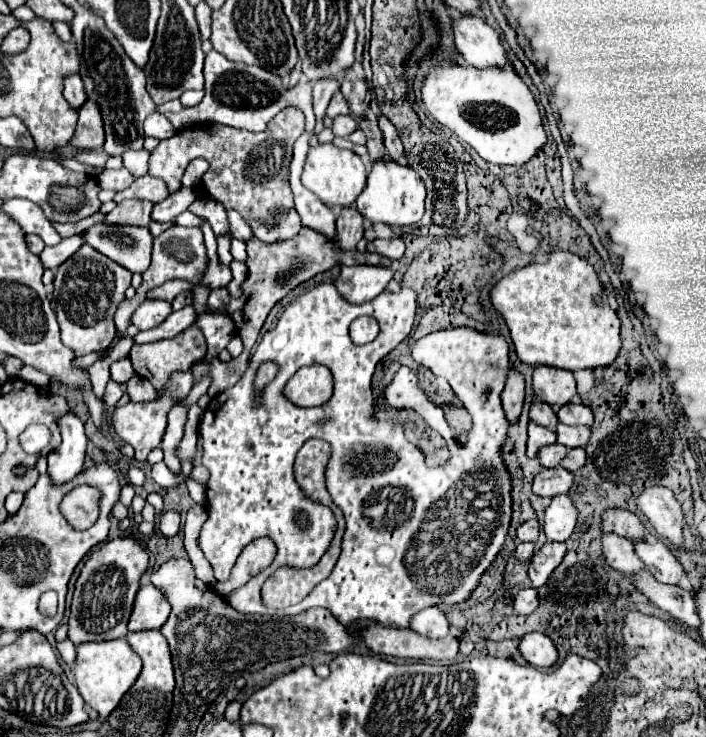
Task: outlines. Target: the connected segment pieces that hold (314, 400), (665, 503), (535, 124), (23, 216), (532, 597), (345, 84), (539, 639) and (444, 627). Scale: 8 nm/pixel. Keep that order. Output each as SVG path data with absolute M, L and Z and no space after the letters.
M322 364L300 368L284 388L284 394L296 406L322 406L332 396L332 374Z
M664 486L646 488L636 498L636 504L642 510L642 514L648 516L650 524L660 536L670 540L678 548L684 546L684 536L682 536L684 516L682 516L680 502L674 498L672 490Z
M460 64L434 66L424 80L422 102L438 124L450 128L486 162L522 166L546 144L536 100L512 68L478 70Z
M12 198L12 200L6 200L4 202L4 206L2 206L2 210L8 214L8 216L12 216L20 226L22 226L22 230L26 232L26 234L38 234L42 240L44 240L44 244L48 244L48 246L54 246L54 244L58 244L62 238L60 238L60 234L54 230L54 226L52 226L52 222L42 214L42 210L36 206L36 204L32 204L30 200L18 200L18 198Z
M524 588L514 596L516 614L532 614L538 608L538 592L534 588Z
M350 68L348 72L344 72L344 80L342 80L342 94L344 98L348 100L348 106L350 106L350 112L354 118L360 118L360 116L366 116L366 104L364 104L364 98L366 98L366 92L368 92L368 86L364 80L360 80L354 70Z
M532 632L532 634L522 636L520 652L526 658L526 662L536 668L548 668L548 666L556 664L556 660L558 660L558 650L556 650L554 642L550 640L550 636L546 636L542 632Z
M426 608L412 618L412 630L428 638L444 638L450 632L450 624L440 608Z

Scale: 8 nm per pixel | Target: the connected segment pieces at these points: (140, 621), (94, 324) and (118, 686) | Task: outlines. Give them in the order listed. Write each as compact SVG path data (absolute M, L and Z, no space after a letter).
M142 586L128 622L130 632L158 630L170 614L170 604L156 586Z
M84 244L76 256L70 256L56 272L54 278L54 308L62 330L64 344L84 356L108 348L116 336L114 312L124 300L124 292L130 286L132 272L112 262L92 246Z
M118 638L110 642L86 642L76 648L76 662L74 662L76 686L84 702L104 718L120 704L122 696L136 682L140 670L142 670L142 660L130 648L126 638Z

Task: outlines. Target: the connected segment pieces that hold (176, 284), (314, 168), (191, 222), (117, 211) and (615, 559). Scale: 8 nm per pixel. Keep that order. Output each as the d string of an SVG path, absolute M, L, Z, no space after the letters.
M174 279L151 290L147 295L147 299L161 299L171 303L180 292L192 289L193 285L190 282L181 279Z
M328 142L328 144L316 144L308 150L302 170L302 184L310 192L314 192L324 204L334 208L344 208L344 206L352 206L356 196L364 190L366 176L368 176L366 166L358 154Z
M182 212L178 218L176 218L176 224L180 224L180 226L196 226L196 228L200 228L202 224L204 224L204 220L202 218L198 218L196 214L192 214L192 212Z
M122 200L106 218L106 224L148 226L152 202L148 200Z
M604 534L602 546L604 546L604 558L614 570L626 576L636 576L638 572L644 570L644 562L636 556L630 540L620 538L616 534Z

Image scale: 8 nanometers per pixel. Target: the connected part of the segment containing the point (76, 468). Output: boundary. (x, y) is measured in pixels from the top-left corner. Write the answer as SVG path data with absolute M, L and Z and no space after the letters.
M74 412L60 418L60 432L62 432L60 448L48 454L48 474L54 486L66 484L82 472L88 444L84 426Z

